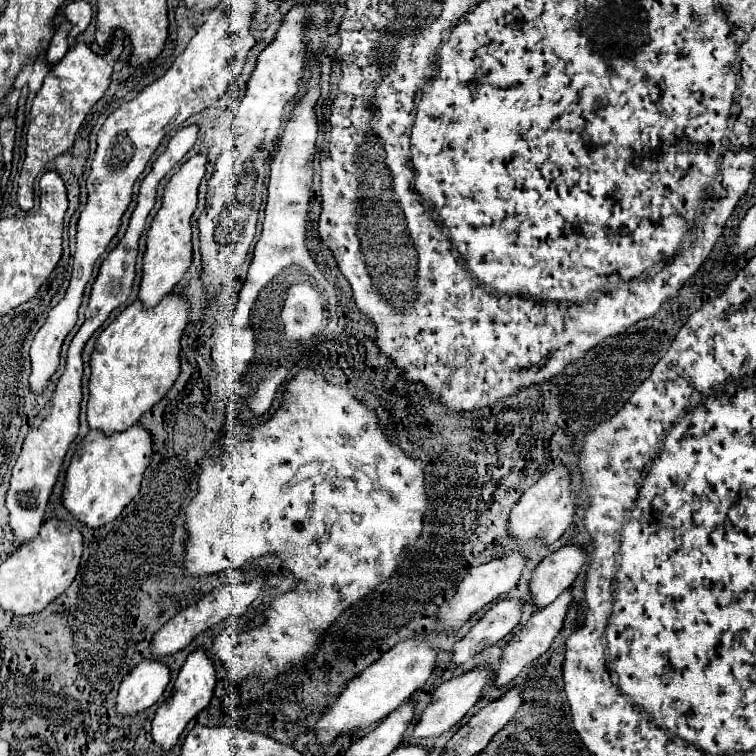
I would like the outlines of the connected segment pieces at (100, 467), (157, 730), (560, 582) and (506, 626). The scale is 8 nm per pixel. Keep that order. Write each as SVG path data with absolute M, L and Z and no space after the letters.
M140 424L114 436L104 436L100 432L88 432L88 436L78 444L70 466L66 470L66 480L62 488L64 508L88 528L100 528L112 522L124 506L138 494L140 480L148 462L152 458L150 432Z
M196 650L192 652L182 670L178 672L178 678L174 682L174 690L170 700L164 700L160 704L160 708L156 710L156 716L152 720L152 740L154 744L158 744L162 750L172 750L172 746L178 742L178 736L182 734L182 730L186 728L186 724L208 706L212 694L214 694L214 686L216 686L216 672L214 672L214 664L212 660L206 656L206 650Z
M568 544L554 554L550 554L532 570L530 578L530 602L536 610L554 602L564 590L572 586L582 568L586 554L580 546Z
M500 600L496 602L478 622L476 626L454 646L452 652L452 664L460 666L474 654L482 652L484 648L496 644L506 634L512 632L512 628L520 622L524 602L522 600Z

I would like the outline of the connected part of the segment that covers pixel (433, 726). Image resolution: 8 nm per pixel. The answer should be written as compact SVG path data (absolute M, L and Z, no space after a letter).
M484 666L470 670L466 674L454 676L448 682L440 684L436 690L432 690L430 702L424 708L418 724L412 730L412 738L434 738L434 736L440 736L442 732L450 730L452 726L456 726L466 716L466 712L480 700L484 686L486 686L486 668Z

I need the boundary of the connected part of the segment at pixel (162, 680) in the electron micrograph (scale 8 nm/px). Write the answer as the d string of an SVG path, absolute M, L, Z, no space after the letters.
M140 662L120 684L116 696L118 716L134 716L150 708L166 690L170 682L170 670L162 662Z

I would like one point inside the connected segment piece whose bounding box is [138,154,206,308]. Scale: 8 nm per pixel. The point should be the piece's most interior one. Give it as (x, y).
(168, 254)

